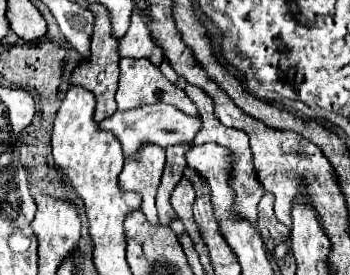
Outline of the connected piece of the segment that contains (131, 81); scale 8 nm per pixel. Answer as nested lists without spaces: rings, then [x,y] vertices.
[[[121,58],[119,66],[121,66],[121,78],[119,78],[117,94],[115,94],[117,110],[133,110],[133,108],[149,106],[149,104],[171,104],[177,110],[185,112],[187,116],[199,116],[197,110],[195,110],[195,104],[187,98],[187,94],[183,90],[179,90],[175,84],[171,84],[161,74],[159,68],[151,66],[151,62],[147,62],[147,60],[135,60],[135,58]]]

